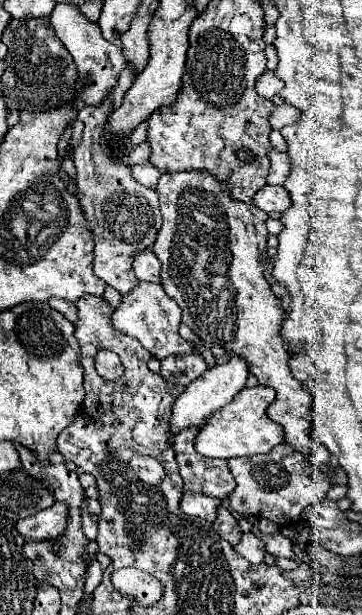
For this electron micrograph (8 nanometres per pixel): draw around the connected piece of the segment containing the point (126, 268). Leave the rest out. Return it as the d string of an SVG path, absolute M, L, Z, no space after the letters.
M127 63L127 67L121 71L117 87L103 99L101 105L83 105L79 111L79 119L85 123L83 129L83 139L81 143L73 149L73 161L77 169L77 189L79 189L79 203L91 223L91 233L95 241L95 265L93 271L99 279L103 279L107 285L115 287L119 293L125 295L125 291L131 291L135 283L139 281L131 269L131 253L139 249L151 247L155 241L155 231L159 231L161 223L161 211L159 211L159 199L153 193L153 189L141 187L129 171L129 165L113 165L113 163L103 163L105 155L99 149L101 143L101 133L103 127L115 107L119 107L123 95L135 81L137 71Z

